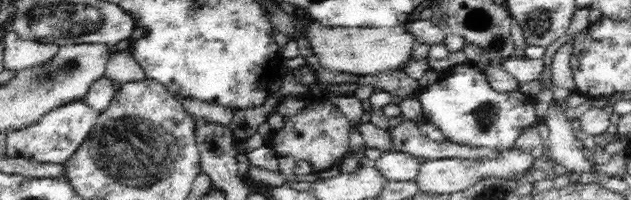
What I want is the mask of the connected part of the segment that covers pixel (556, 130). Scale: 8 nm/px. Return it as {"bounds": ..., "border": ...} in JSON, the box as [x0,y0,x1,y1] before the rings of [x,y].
{"bounds":[545,101,596,174],"border":[[[553,101],[549,106],[545,124],[549,128],[548,149],[555,162],[571,173],[596,174],[596,164],[586,160],[583,150],[576,147],[575,129],[558,103]]]}

